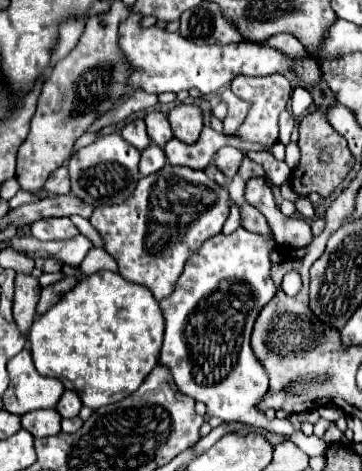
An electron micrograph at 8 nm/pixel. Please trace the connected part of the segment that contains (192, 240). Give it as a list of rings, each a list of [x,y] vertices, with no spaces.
[[[167,164],[157,174],[149,174],[139,180],[133,196],[115,206],[99,206],[93,210],[91,224],[99,232],[105,250],[117,260],[119,274],[129,280],[147,286],[157,300],[167,298],[177,284],[177,278],[181,276],[185,262],[189,256],[213,234],[221,232],[225,220],[229,216],[229,192],[227,188],[219,186],[215,180],[211,180],[201,170],[189,170],[185,166],[171,166]]]

